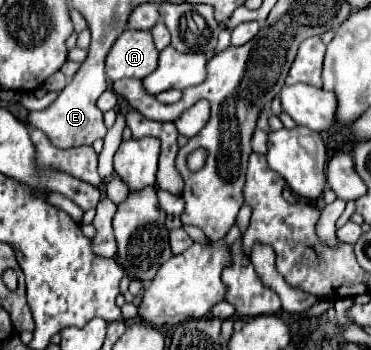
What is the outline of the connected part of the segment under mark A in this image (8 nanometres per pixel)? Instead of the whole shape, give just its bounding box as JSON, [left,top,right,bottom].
[106,30,158,82]

